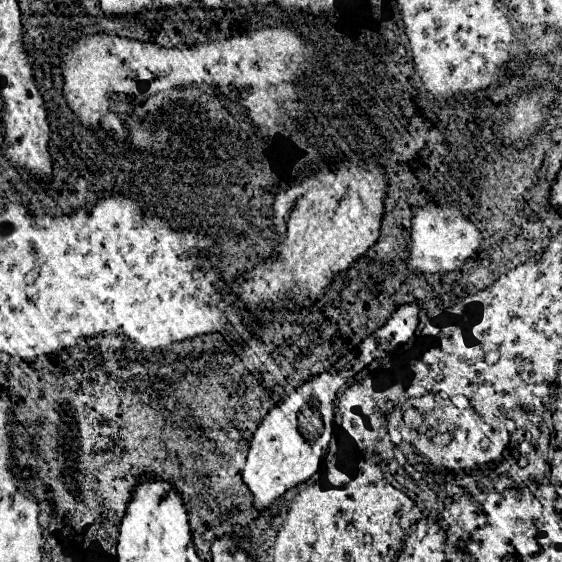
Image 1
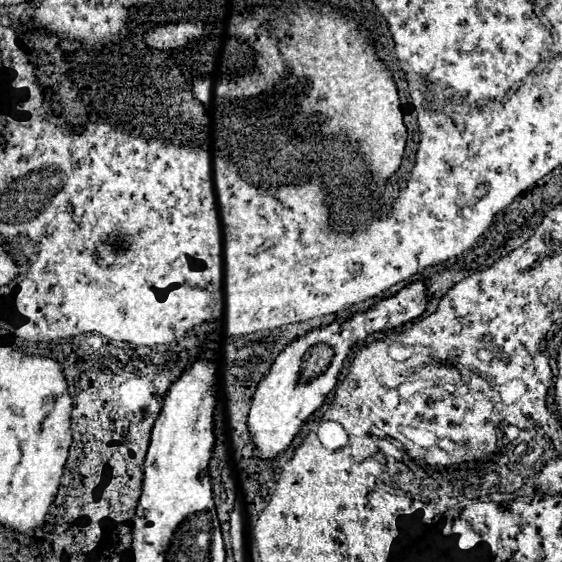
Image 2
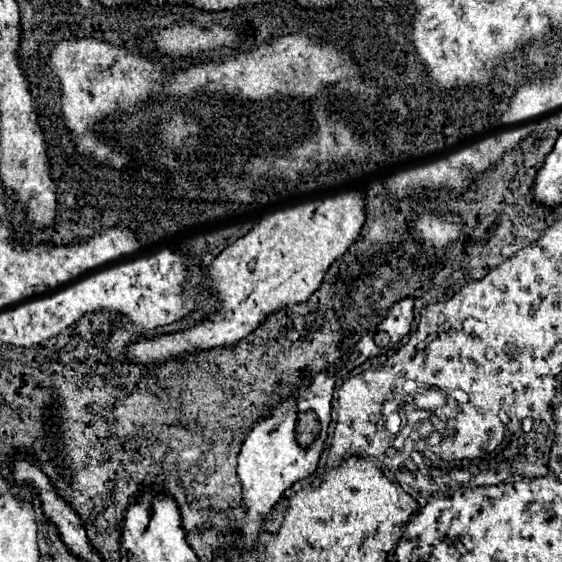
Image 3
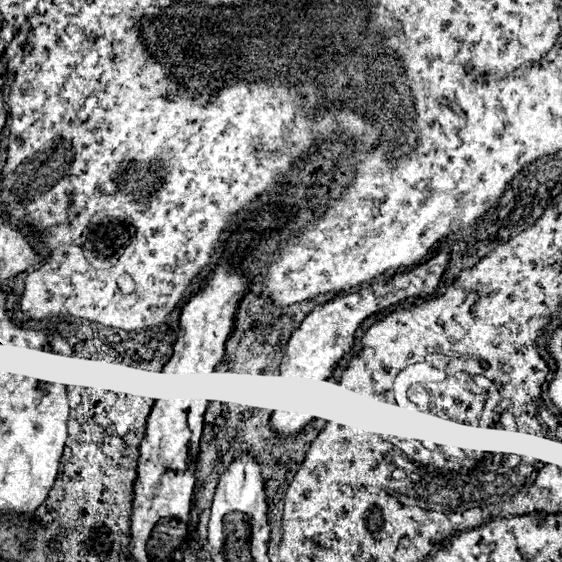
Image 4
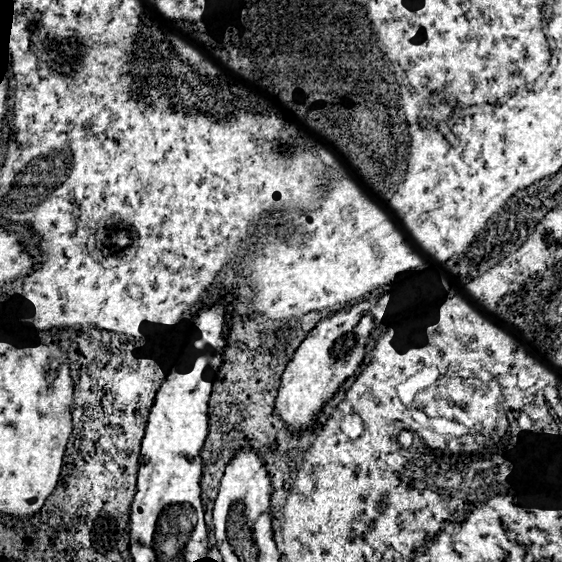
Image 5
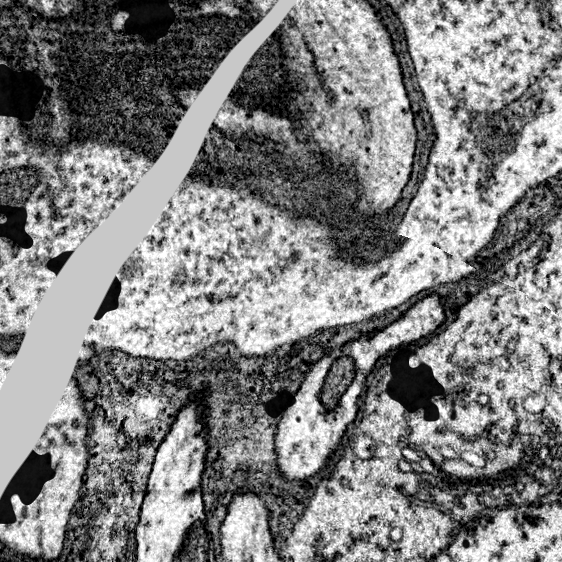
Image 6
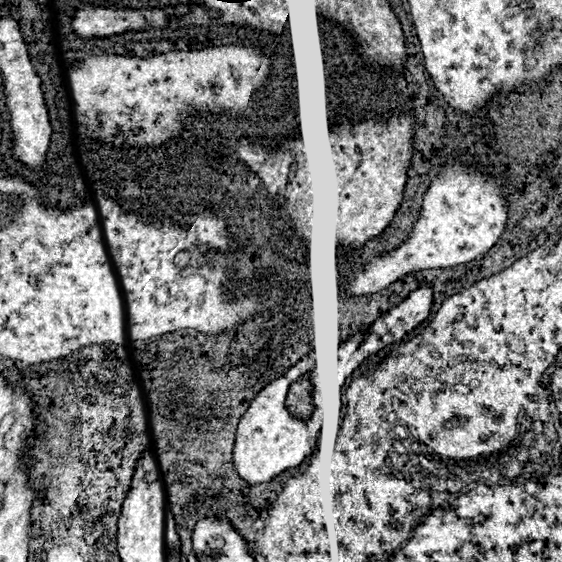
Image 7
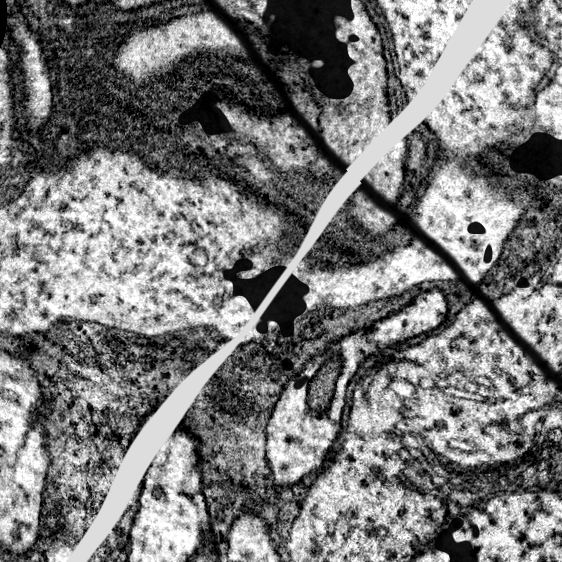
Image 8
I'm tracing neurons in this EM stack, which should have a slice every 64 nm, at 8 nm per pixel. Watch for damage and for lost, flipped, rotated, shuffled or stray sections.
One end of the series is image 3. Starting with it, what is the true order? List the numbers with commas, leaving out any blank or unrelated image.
3, 1, 7, 8, 6, 2, 5, 4

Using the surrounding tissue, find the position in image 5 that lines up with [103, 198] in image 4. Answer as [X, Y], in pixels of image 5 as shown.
[110, 198]

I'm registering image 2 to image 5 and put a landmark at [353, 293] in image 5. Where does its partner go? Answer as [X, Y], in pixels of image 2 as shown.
[330, 305]

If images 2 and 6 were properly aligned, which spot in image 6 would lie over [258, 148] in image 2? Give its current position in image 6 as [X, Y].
[275, 150]

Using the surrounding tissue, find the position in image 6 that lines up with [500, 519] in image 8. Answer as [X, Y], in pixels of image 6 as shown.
[495, 531]

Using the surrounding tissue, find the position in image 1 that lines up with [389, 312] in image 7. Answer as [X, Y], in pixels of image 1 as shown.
[379, 323]

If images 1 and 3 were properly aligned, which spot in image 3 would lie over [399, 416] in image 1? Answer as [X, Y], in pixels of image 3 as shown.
[397, 410]

